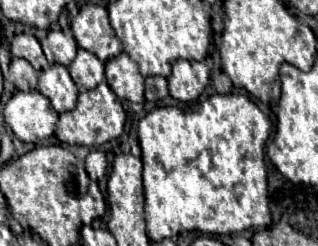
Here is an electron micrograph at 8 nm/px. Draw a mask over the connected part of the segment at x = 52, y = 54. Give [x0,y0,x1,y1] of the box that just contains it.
[40,30,78,66]

